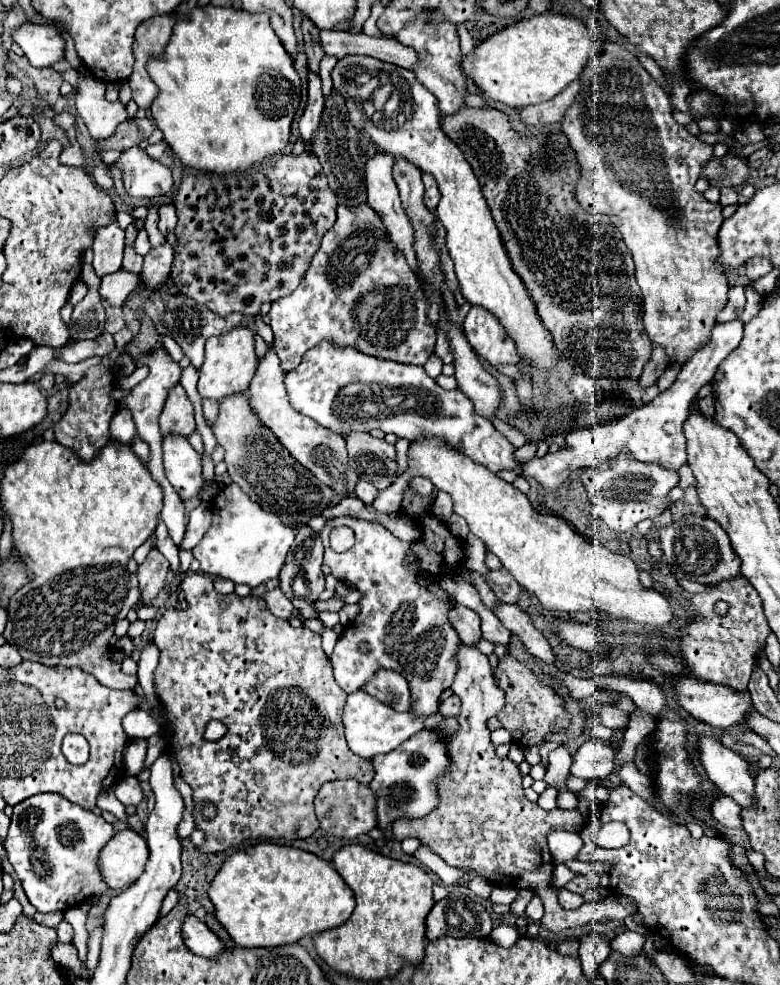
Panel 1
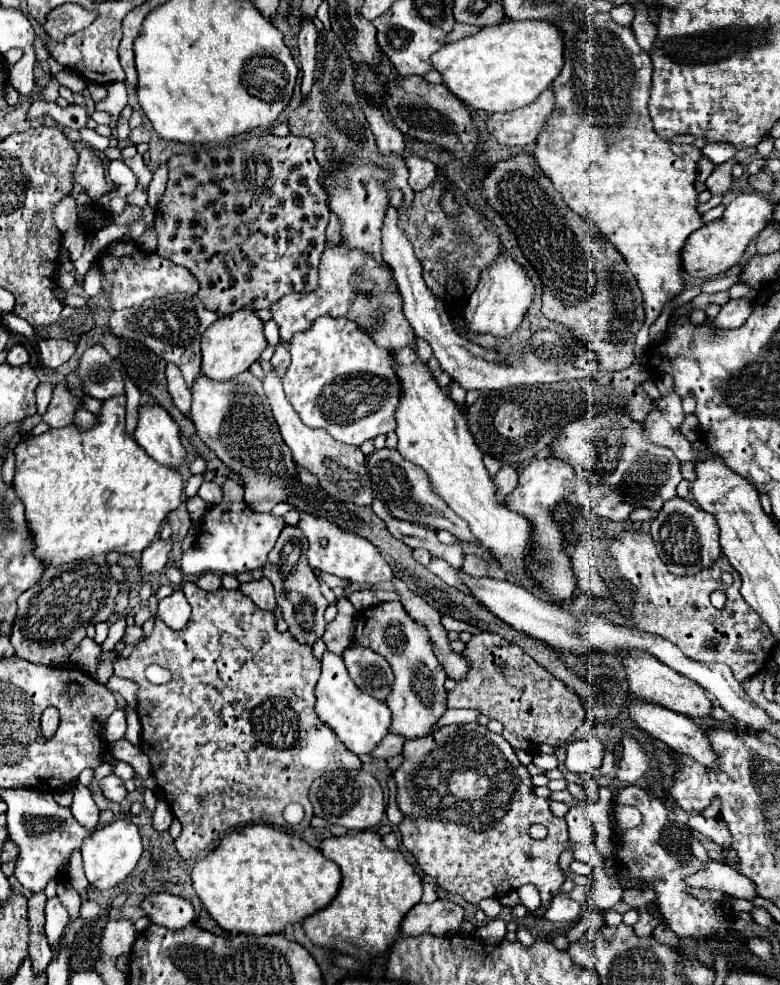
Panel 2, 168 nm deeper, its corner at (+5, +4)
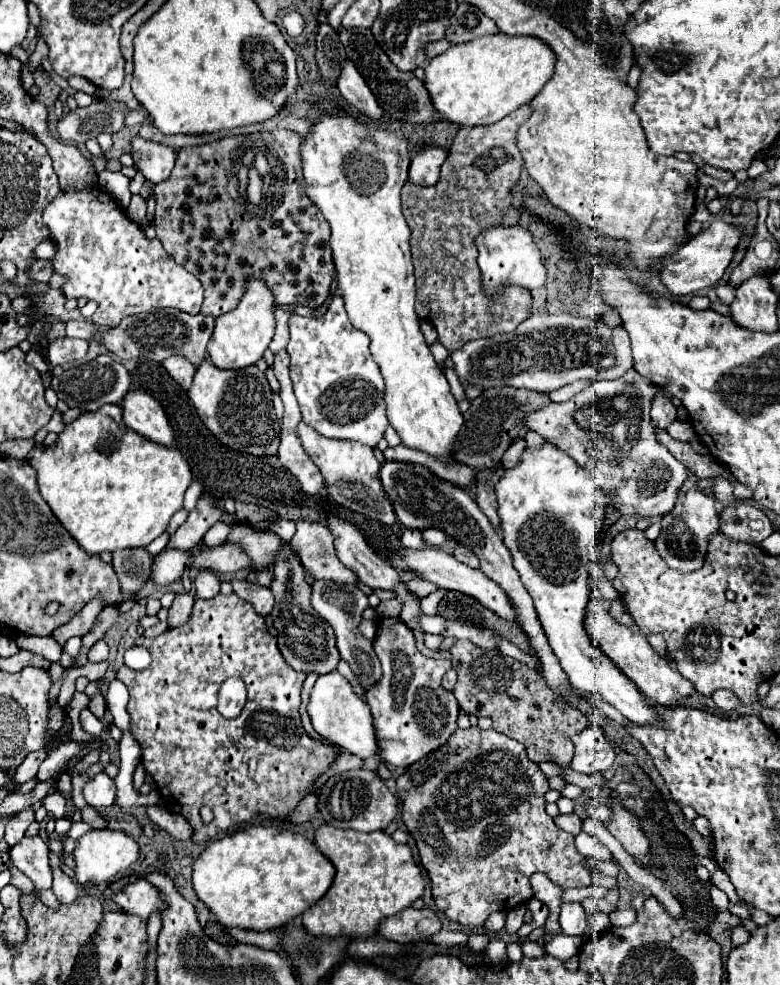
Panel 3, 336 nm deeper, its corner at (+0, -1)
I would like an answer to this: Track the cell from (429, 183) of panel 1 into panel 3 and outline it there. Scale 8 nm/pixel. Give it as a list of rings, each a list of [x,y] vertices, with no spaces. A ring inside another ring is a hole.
[[[425,148],[421,150],[409,166],[409,182],[417,186],[435,186],[439,180],[441,166],[447,158],[447,152],[441,148]]]

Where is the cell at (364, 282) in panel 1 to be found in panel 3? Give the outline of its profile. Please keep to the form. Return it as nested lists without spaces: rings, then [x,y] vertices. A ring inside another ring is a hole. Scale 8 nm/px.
[[[285,350],[277,352],[275,354],[275,362],[273,362],[273,368],[275,368],[275,376],[281,384],[281,400],[283,400],[283,406],[285,406],[285,414],[283,414],[283,430],[281,430],[281,444],[279,444],[279,460],[281,464],[301,482],[301,488],[305,494],[319,494],[319,490],[323,490],[323,476],[319,474],[319,468],[313,464],[313,460],[305,454],[303,446],[299,446],[299,440],[297,440],[297,434],[295,434],[295,424],[301,422],[301,410],[299,410],[299,404],[295,400],[295,394],[293,394],[293,382],[289,378],[289,354]]]

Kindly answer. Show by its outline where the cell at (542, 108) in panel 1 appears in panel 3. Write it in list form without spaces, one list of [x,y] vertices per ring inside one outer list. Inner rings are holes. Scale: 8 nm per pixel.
[[[521,106],[519,110],[511,112],[507,118],[489,124],[489,126],[473,126],[473,128],[461,128],[453,150],[449,150],[449,156],[441,168],[441,178],[435,186],[429,188],[417,188],[415,184],[407,182],[401,190],[401,204],[403,204],[403,216],[407,218],[407,224],[411,228],[411,258],[415,266],[415,286],[417,286],[417,302],[415,312],[423,320],[429,320],[437,332],[439,342],[447,350],[457,350],[465,342],[477,340],[477,338],[491,338],[503,332],[513,332],[521,322],[525,322],[531,316],[531,292],[529,290],[515,290],[511,288],[505,296],[501,296],[497,302],[487,298],[481,290],[481,272],[477,266],[477,248],[475,238],[491,228],[491,226],[513,226],[519,220],[519,210],[513,208],[509,190],[519,180],[519,172],[523,168],[523,156],[517,148],[517,130],[519,126],[531,118],[533,108]]]

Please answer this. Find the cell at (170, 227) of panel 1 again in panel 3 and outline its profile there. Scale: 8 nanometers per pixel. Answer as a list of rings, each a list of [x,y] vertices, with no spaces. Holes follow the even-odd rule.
[[[137,136],[133,140],[131,156],[135,160],[137,170],[141,170],[147,180],[157,184],[157,182],[163,182],[169,178],[177,152],[173,148],[167,148],[163,144],[149,142],[149,140],[143,140]]]

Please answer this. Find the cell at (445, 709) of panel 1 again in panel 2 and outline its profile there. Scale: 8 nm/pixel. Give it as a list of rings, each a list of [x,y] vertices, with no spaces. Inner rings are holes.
[[[478,633],[466,641],[462,655],[470,661],[470,673],[466,673],[466,677],[448,693],[448,707],[476,709],[490,719],[502,721],[502,737],[514,749],[532,751],[532,755],[556,753],[584,723],[586,709],[578,695],[552,677],[546,669],[536,665],[536,661],[518,645],[492,633]]]

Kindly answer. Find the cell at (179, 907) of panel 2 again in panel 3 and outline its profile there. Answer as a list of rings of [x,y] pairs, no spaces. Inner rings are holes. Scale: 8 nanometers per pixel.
[[[137,880],[125,886],[121,892],[113,896],[113,902],[119,904],[127,914],[139,916],[141,920],[149,920],[153,912],[163,914],[167,906],[165,900],[161,898],[161,892],[147,880]]]

